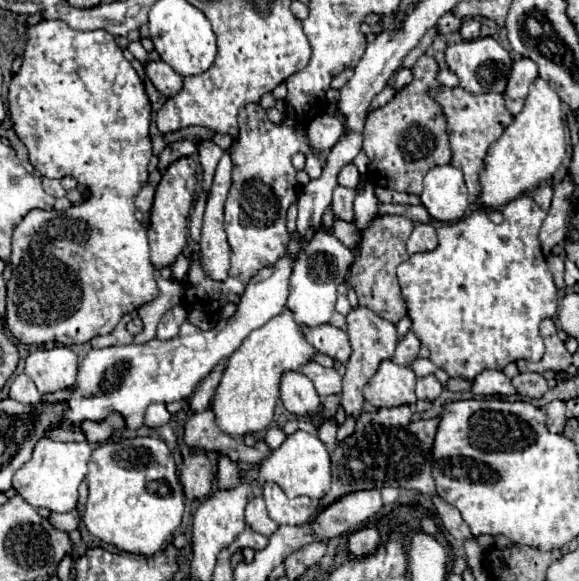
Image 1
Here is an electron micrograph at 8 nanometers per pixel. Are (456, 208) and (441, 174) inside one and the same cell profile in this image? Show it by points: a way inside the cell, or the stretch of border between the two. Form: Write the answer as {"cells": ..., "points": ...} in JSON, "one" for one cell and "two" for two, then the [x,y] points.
{"cells":"one","points":[[451,184]]}

